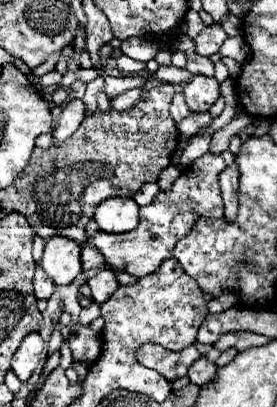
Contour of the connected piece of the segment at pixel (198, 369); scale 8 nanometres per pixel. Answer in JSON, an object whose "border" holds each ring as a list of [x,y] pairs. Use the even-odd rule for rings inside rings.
{"border":[[[200,357],[198,361],[194,361],[192,369],[188,369],[188,377],[192,383],[196,385],[206,385],[206,383],[212,383],[214,381],[214,375],[216,375],[216,365],[210,363],[206,357]]]}

